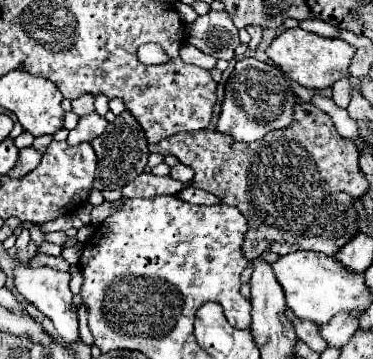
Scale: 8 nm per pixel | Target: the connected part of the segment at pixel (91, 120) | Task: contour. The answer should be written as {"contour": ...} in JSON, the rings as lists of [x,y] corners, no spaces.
{"contour":[[[90,113],[86,117],[80,117],[76,129],[72,129],[68,133],[66,143],[80,145],[82,141],[92,141],[92,139],[96,139],[96,137],[102,135],[102,131],[106,129],[106,125],[108,125],[108,121],[104,117],[100,117],[98,113]]]}

